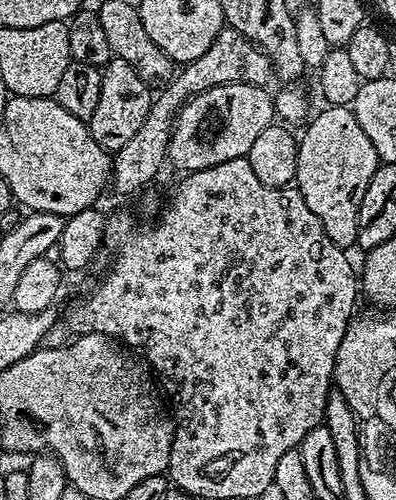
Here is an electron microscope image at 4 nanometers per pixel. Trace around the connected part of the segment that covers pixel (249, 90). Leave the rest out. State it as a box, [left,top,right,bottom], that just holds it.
[168,83,276,174]

